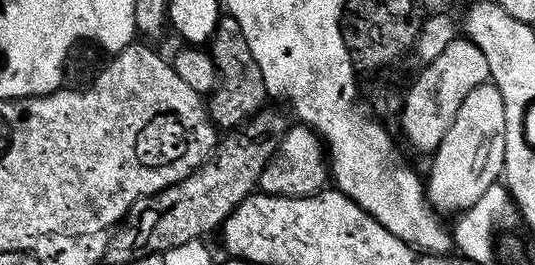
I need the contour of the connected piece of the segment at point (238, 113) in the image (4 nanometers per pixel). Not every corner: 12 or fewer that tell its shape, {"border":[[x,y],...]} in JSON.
{"border":[[232,16],[208,52],[210,119],[233,131],[267,104],[264,75]]}

